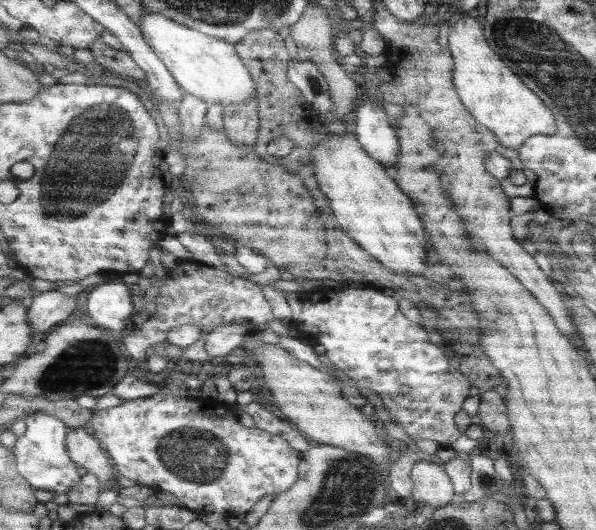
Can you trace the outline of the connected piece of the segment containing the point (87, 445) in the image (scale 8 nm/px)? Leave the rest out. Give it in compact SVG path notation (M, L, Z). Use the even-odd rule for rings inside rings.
M86 428L70 429L66 434L66 453L77 467L84 467L94 474L101 483L101 491L111 489L116 471L108 454L100 447L99 441Z

